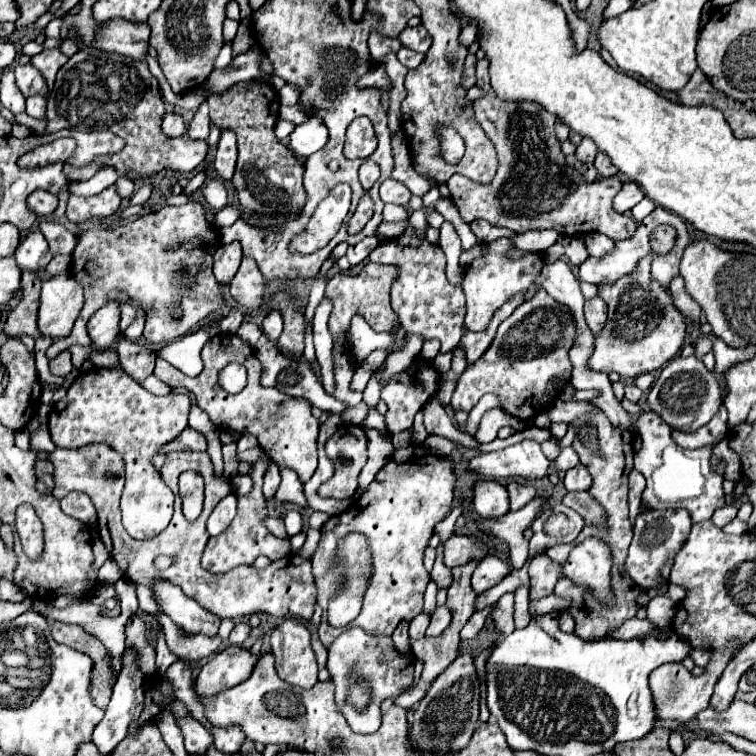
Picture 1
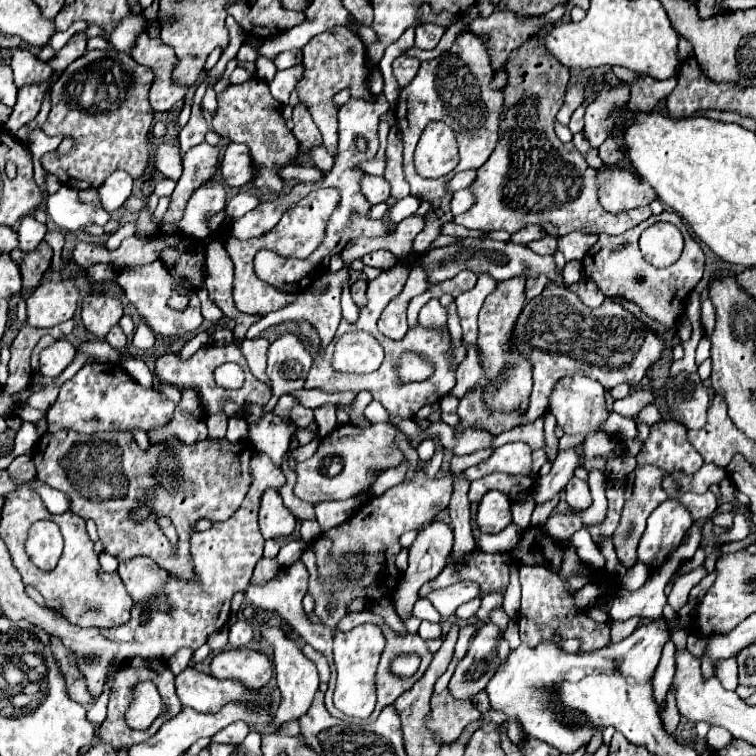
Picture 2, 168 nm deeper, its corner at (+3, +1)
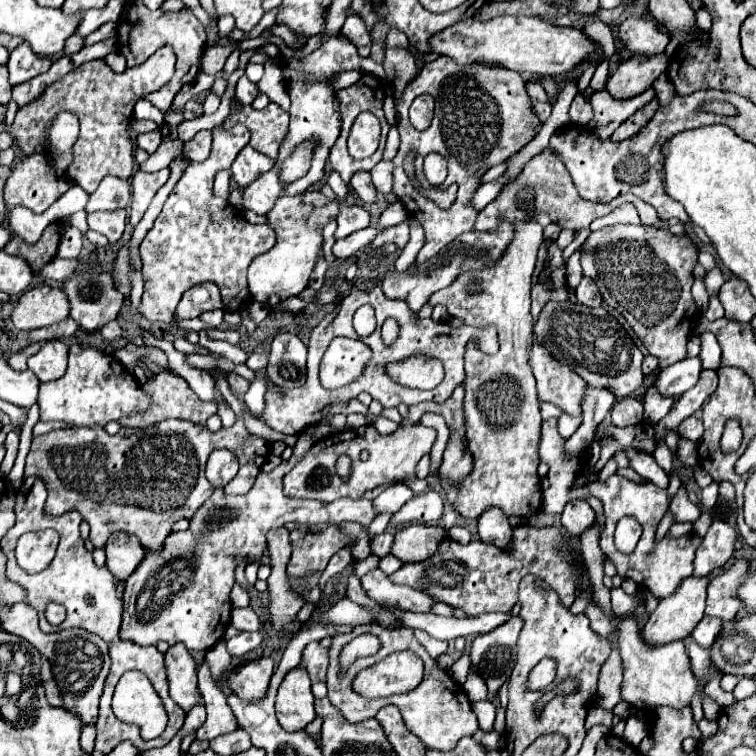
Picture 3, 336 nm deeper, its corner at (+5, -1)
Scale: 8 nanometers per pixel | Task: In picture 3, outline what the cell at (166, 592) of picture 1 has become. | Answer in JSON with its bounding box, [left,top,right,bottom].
[106,532,144,580]

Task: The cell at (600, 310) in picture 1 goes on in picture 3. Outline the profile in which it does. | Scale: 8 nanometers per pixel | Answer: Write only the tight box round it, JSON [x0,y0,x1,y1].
[576,278,602,308]

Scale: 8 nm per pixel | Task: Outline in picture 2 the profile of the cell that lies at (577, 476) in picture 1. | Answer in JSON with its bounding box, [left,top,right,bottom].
[564,478,592,510]

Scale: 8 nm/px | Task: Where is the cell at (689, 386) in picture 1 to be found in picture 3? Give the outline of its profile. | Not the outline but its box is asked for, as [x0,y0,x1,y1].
[678,416,704,444]

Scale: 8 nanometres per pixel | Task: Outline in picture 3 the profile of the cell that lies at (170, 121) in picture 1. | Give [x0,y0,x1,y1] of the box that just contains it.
[136,132,162,154]

